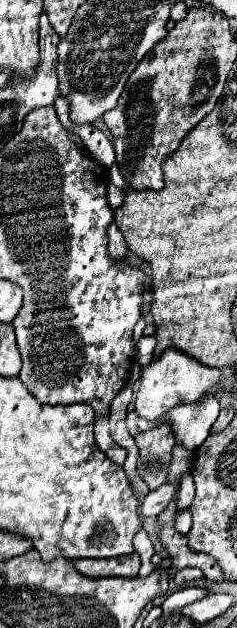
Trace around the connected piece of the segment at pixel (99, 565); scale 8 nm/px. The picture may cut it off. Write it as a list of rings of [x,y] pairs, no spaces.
[[[138,553],[104,561],[72,561],[72,563],[86,577],[138,577],[140,569]]]

